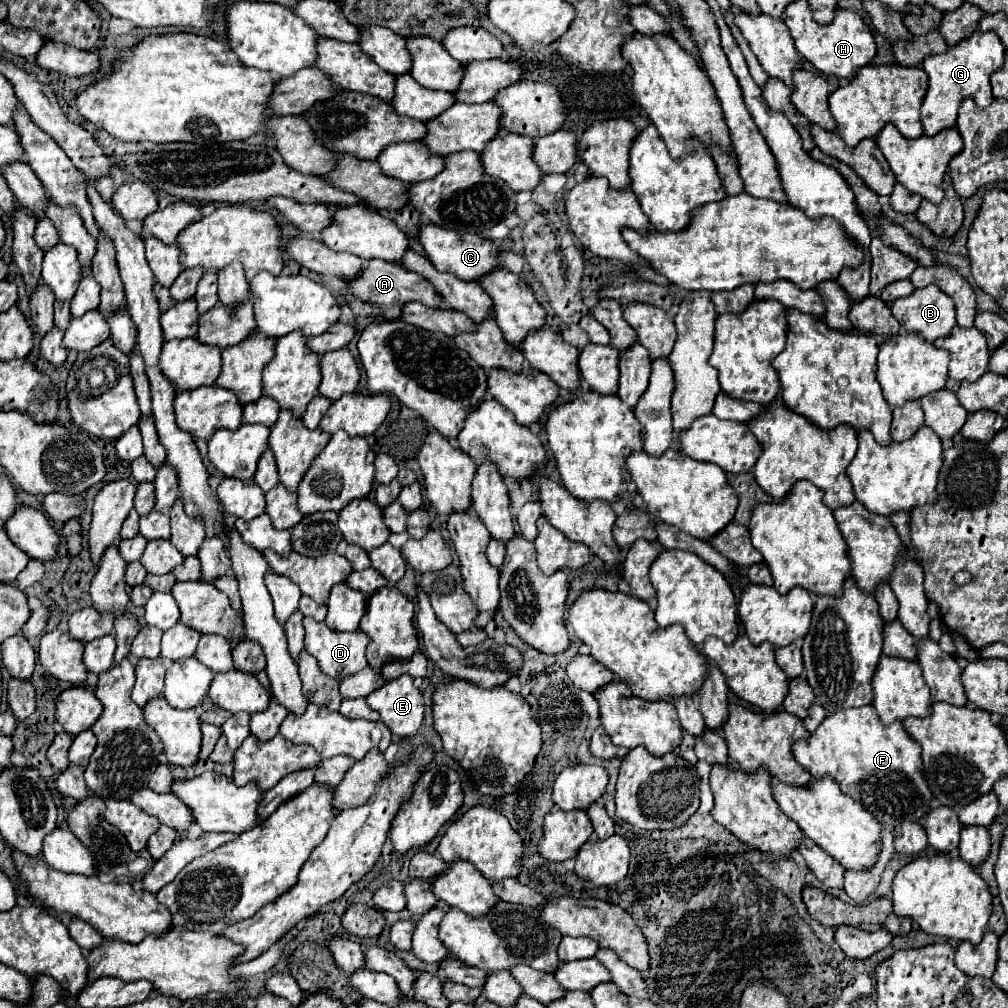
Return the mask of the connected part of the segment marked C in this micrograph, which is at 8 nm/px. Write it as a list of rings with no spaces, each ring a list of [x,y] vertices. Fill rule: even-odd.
[[[421,225],[419,241],[421,241],[423,249],[427,251],[427,257],[435,265],[435,269],[439,269],[443,273],[451,273],[463,281],[479,281],[493,269],[501,267],[501,261],[499,261],[501,251],[493,245],[493,241],[483,239],[479,235],[455,233],[451,229],[443,229],[437,225]]]

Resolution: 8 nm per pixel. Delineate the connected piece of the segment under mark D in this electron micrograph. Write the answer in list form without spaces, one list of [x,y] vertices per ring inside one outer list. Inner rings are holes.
[[[311,617],[303,619],[305,649],[317,659],[321,671],[333,679],[343,679],[359,669],[367,667],[365,647],[369,637],[363,631],[339,633],[325,623],[317,623]]]

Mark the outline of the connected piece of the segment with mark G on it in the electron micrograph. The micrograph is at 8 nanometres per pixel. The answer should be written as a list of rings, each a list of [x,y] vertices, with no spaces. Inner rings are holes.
[[[977,31],[973,33],[973,37],[961,41],[955,47],[949,47],[947,53],[933,55],[923,61],[923,69],[929,75],[929,91],[921,105],[921,121],[927,137],[933,137],[945,129],[955,127],[957,109],[961,101],[973,99],[977,107],[991,105],[993,95],[991,95],[989,77],[1003,65],[1003,57],[1005,57],[1005,47],[999,41],[999,37],[993,31],[989,33]]]

